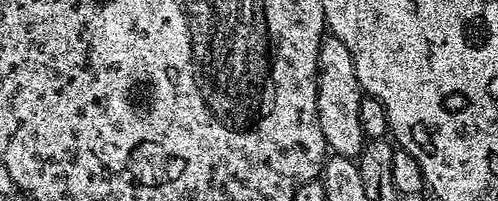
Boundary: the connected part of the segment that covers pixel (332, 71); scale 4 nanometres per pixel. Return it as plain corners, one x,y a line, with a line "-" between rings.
330,33
320,42
318,53
318,74
316,77
316,104
318,125
322,125
322,137
332,155
356,159
365,145
362,125
358,122
358,105
362,98
360,82
350,57
350,49

